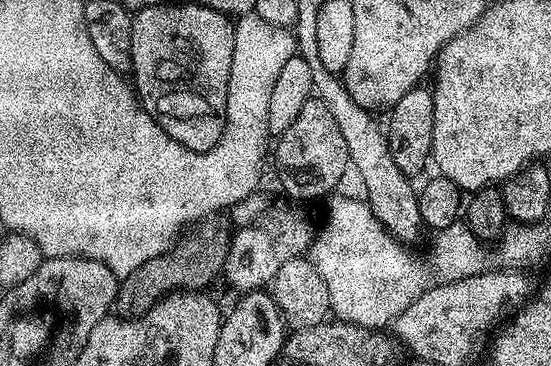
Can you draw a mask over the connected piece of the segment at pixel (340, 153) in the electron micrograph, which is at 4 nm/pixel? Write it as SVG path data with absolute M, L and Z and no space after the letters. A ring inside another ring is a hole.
M317 98L302 106L298 118L294 118L291 126L275 141L274 160L275 156L276 176L285 194L296 200L316 200L335 193L344 171L350 168L346 141L328 107Z

